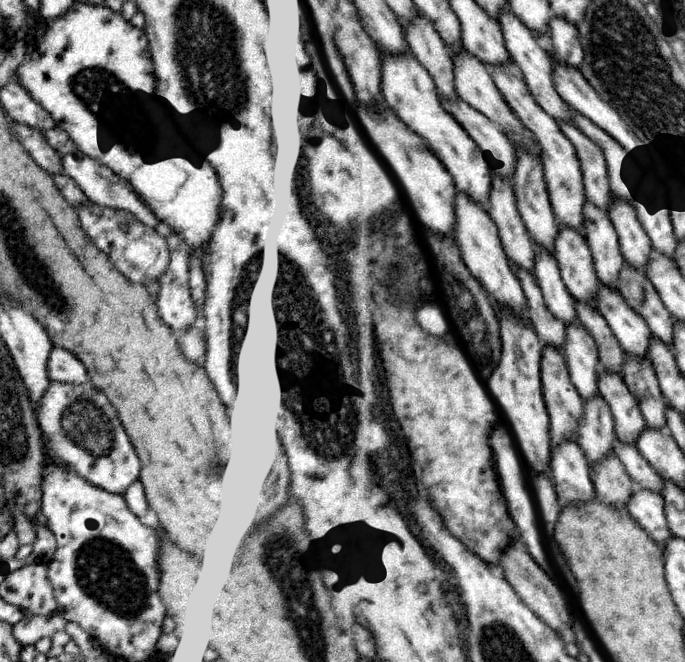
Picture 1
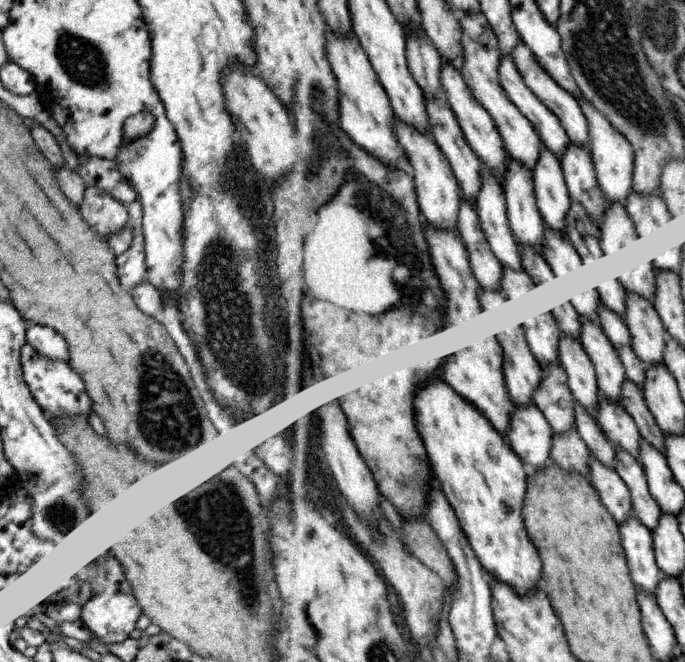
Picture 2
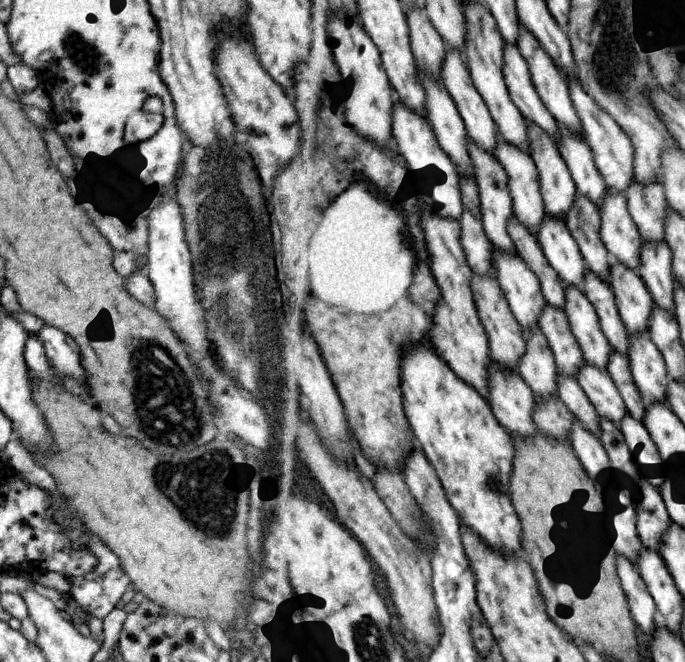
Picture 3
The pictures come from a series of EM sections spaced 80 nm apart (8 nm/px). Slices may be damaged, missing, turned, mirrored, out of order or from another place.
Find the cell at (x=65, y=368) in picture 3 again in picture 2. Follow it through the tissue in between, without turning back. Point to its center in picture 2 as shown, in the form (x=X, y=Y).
(x=48, y=344)

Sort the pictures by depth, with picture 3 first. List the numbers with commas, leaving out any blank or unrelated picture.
3, 2, 1

